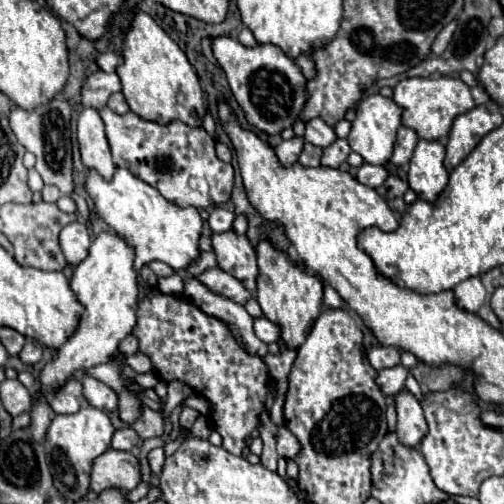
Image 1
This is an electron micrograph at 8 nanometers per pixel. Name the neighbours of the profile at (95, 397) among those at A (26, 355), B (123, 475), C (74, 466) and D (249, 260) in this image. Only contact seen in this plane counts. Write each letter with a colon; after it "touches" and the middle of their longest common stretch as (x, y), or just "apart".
A: apart
B: apart
C: touches (97, 408)
D: apart

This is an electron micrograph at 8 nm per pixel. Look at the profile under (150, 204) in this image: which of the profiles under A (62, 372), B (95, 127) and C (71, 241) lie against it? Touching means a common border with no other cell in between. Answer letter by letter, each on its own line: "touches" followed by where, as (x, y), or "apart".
A: touches (128, 244)
B: touches (101, 176)
C: apart

